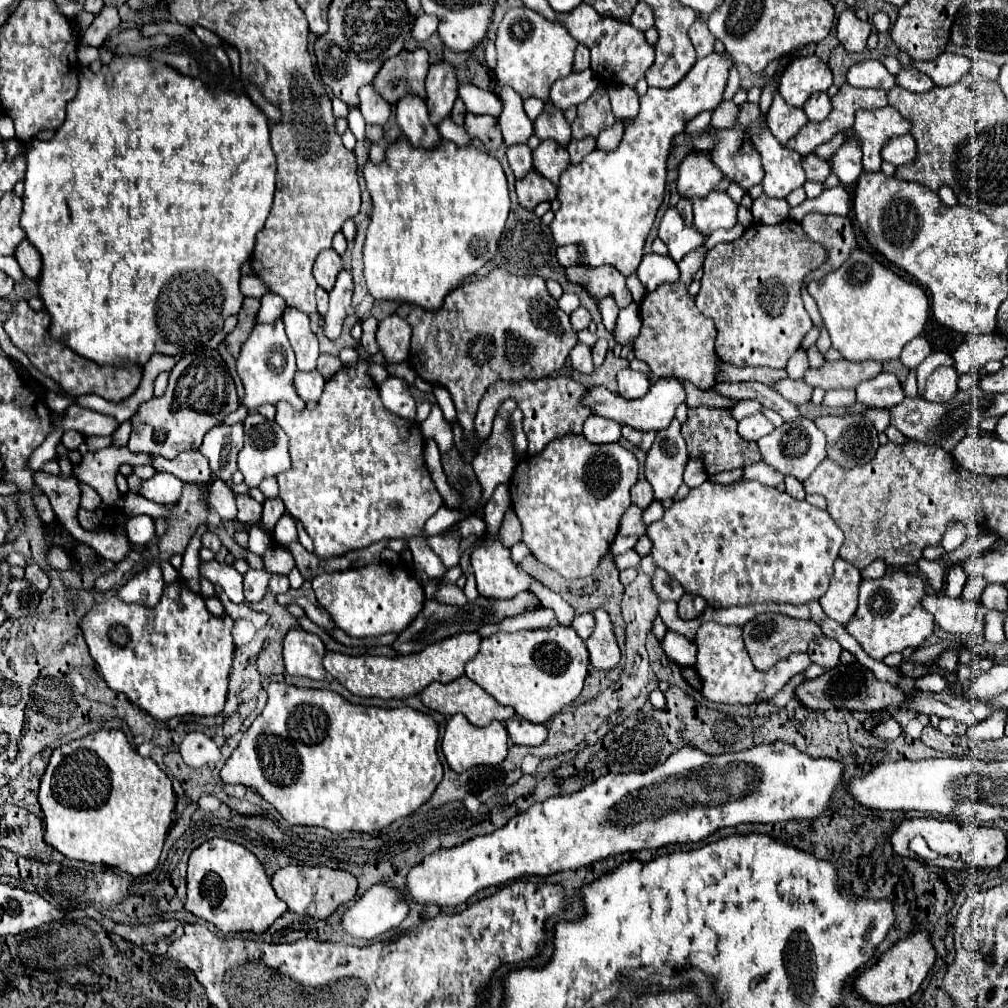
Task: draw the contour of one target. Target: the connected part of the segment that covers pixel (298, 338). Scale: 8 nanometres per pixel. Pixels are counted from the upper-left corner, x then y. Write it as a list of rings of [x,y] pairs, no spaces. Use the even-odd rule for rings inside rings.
[[[287,307],[283,315],[283,323],[285,323],[285,333],[289,337],[289,343],[297,357],[297,369],[299,371],[315,369],[319,357],[319,343],[315,333],[309,327],[309,317],[293,307]]]

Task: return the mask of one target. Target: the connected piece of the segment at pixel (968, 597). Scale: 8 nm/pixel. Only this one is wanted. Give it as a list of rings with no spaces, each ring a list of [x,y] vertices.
[[[975,575],[975,577],[969,577],[967,579],[967,585],[963,589],[963,595],[961,599],[963,601],[981,601],[981,595],[985,591],[985,579],[981,575]]]

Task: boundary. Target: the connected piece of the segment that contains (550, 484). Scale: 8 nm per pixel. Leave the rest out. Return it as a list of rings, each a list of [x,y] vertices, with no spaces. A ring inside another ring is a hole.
[[[565,435],[553,439],[539,455],[519,461],[509,481],[511,505],[523,525],[523,543],[531,549],[535,559],[559,571],[565,579],[593,575],[601,557],[609,553],[609,547],[619,531],[619,521],[631,505],[629,489],[637,481],[637,473],[639,463],[635,455],[619,443],[595,445],[589,443],[585,435]]]

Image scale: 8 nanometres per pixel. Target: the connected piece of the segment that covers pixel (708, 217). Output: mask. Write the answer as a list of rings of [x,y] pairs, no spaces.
[[[713,191],[713,195],[693,203],[695,229],[709,237],[719,229],[733,229],[737,225],[737,205],[723,191]]]

